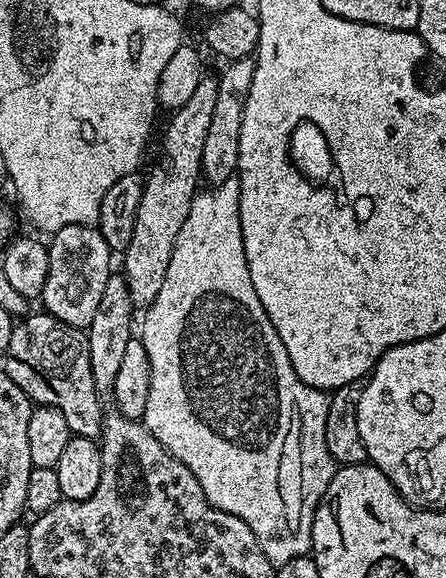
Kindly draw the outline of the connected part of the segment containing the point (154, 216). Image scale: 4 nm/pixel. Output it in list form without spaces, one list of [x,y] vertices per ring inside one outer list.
[[[206,77],[199,81],[187,105],[168,116],[169,124],[161,135],[157,164],[150,169],[149,175],[144,176],[143,197],[139,201],[139,213],[135,213],[135,233],[131,233],[131,245],[127,245],[123,252],[127,289],[138,308],[148,309],[155,297],[159,297],[159,288],[163,285],[163,277],[167,277],[167,265],[171,265],[171,253],[175,249],[179,229],[183,229],[183,221],[187,221],[187,213],[191,213],[193,198],[199,190],[197,182],[203,179],[203,137],[207,137],[218,93],[216,78]]]

